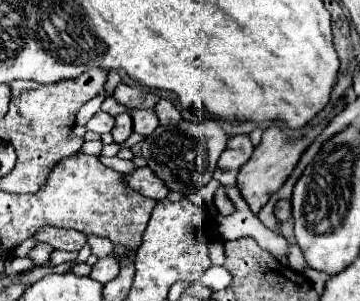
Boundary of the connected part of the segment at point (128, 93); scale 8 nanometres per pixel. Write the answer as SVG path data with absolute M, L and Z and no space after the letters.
M119 83L115 93L113 93L113 99L129 109L153 109L155 103L157 103L157 97L153 93L141 93L139 89L135 87L129 87L129 85L123 85Z

